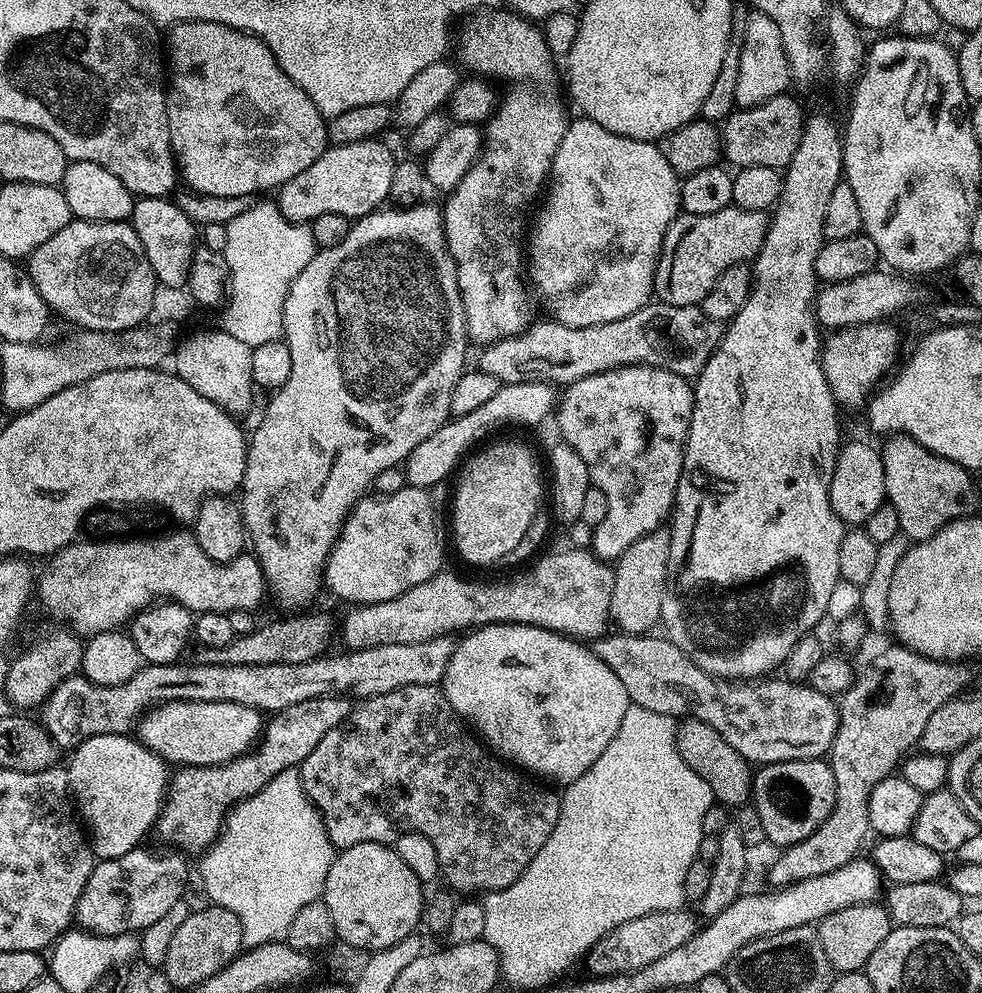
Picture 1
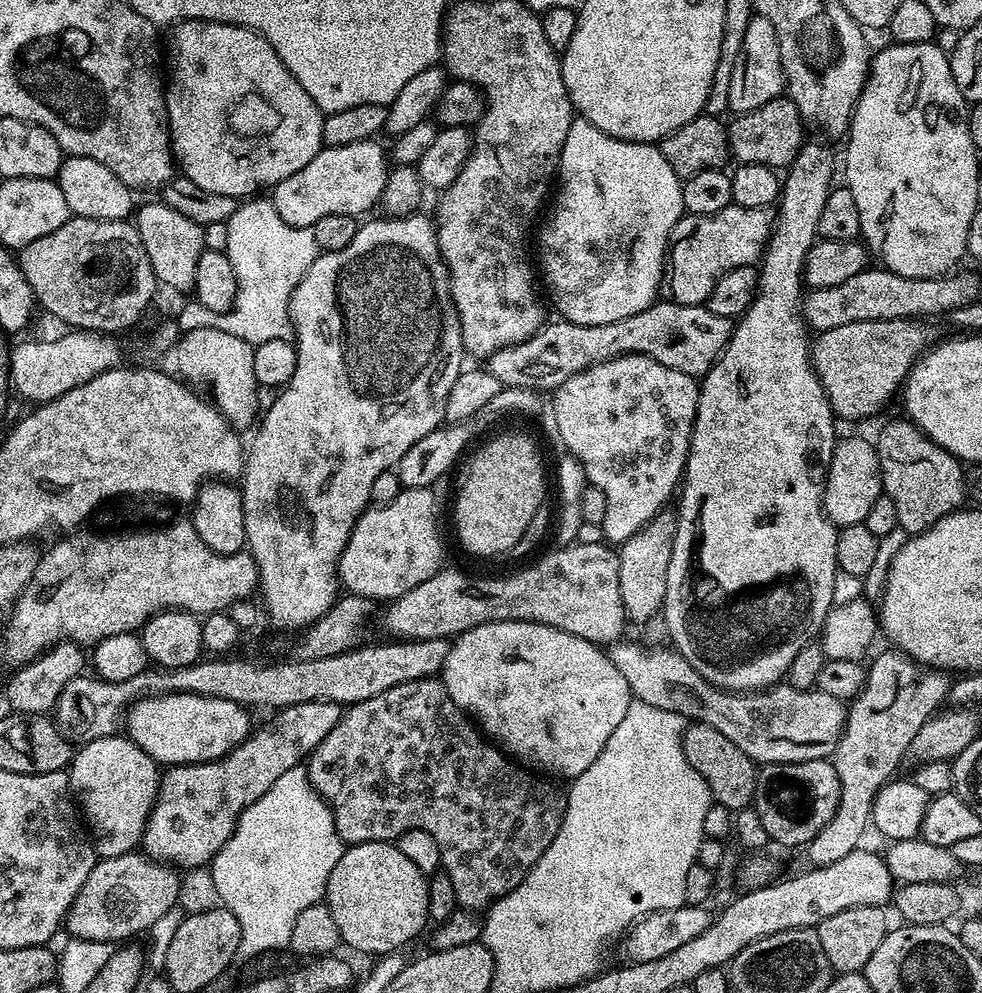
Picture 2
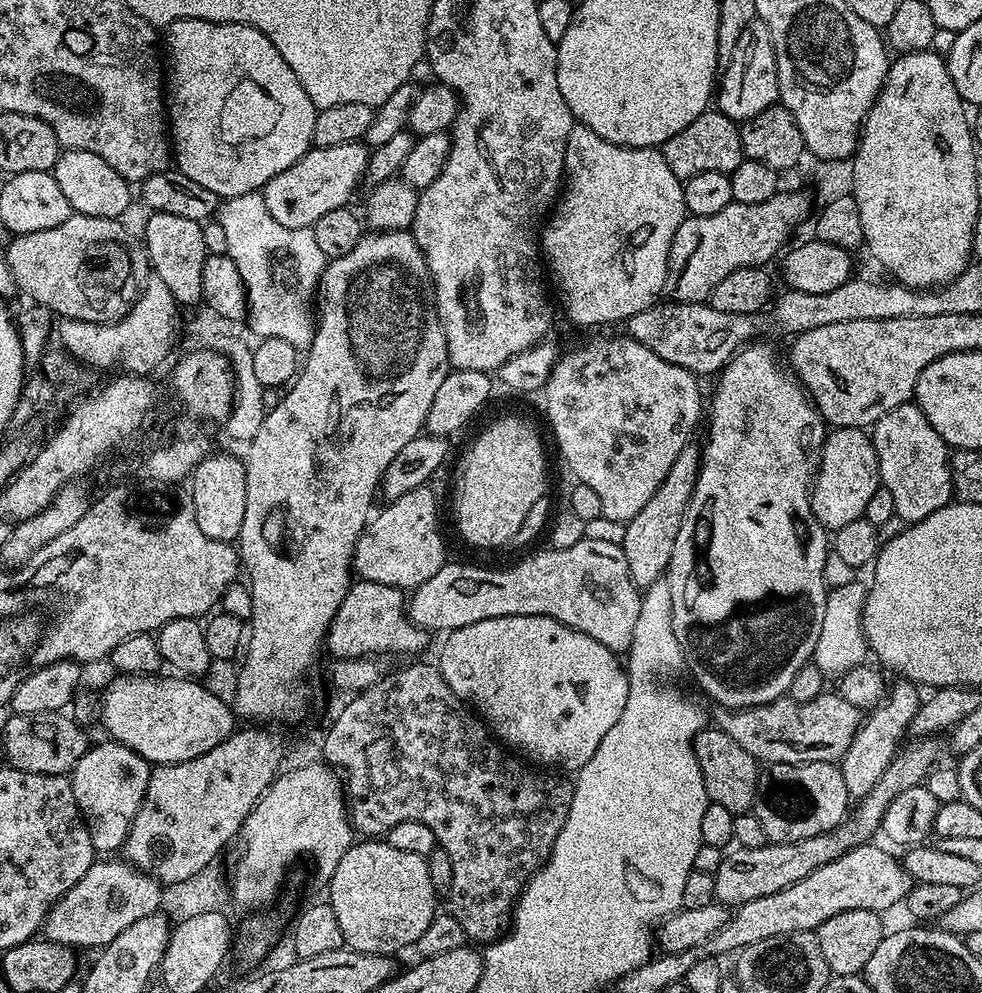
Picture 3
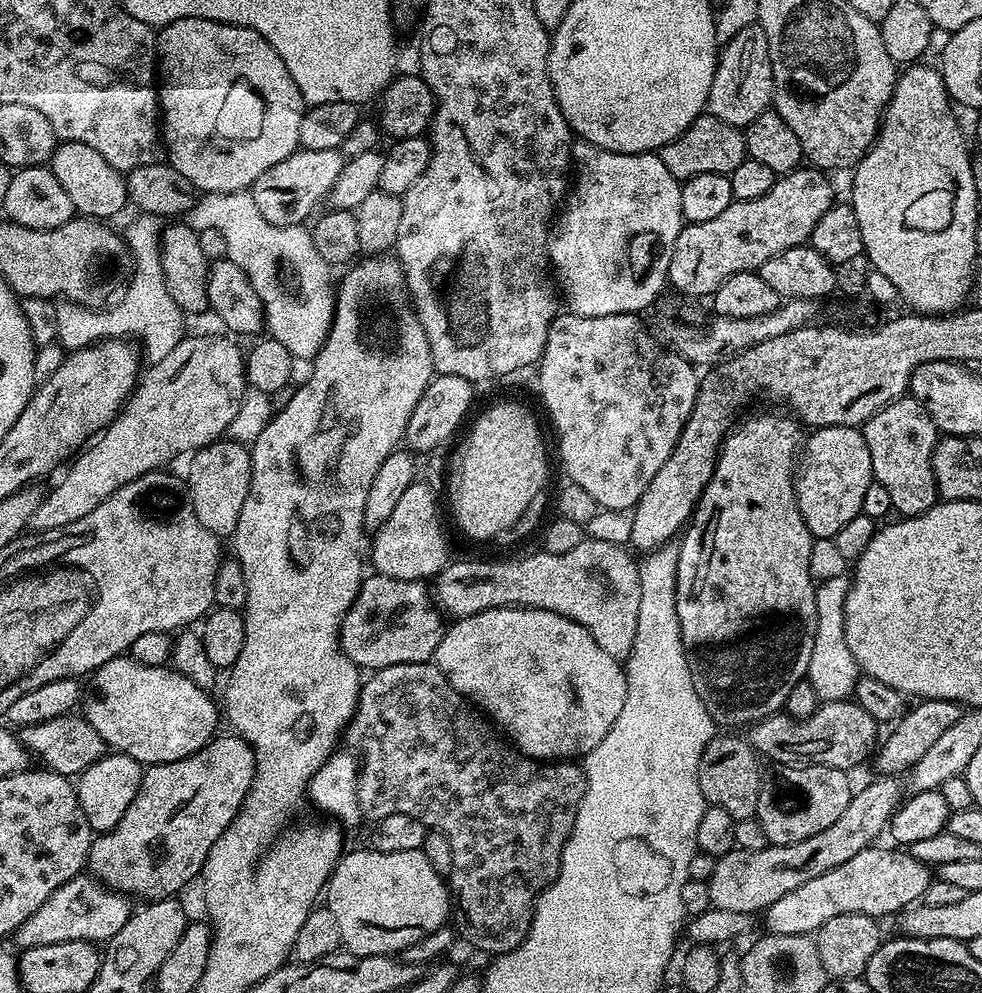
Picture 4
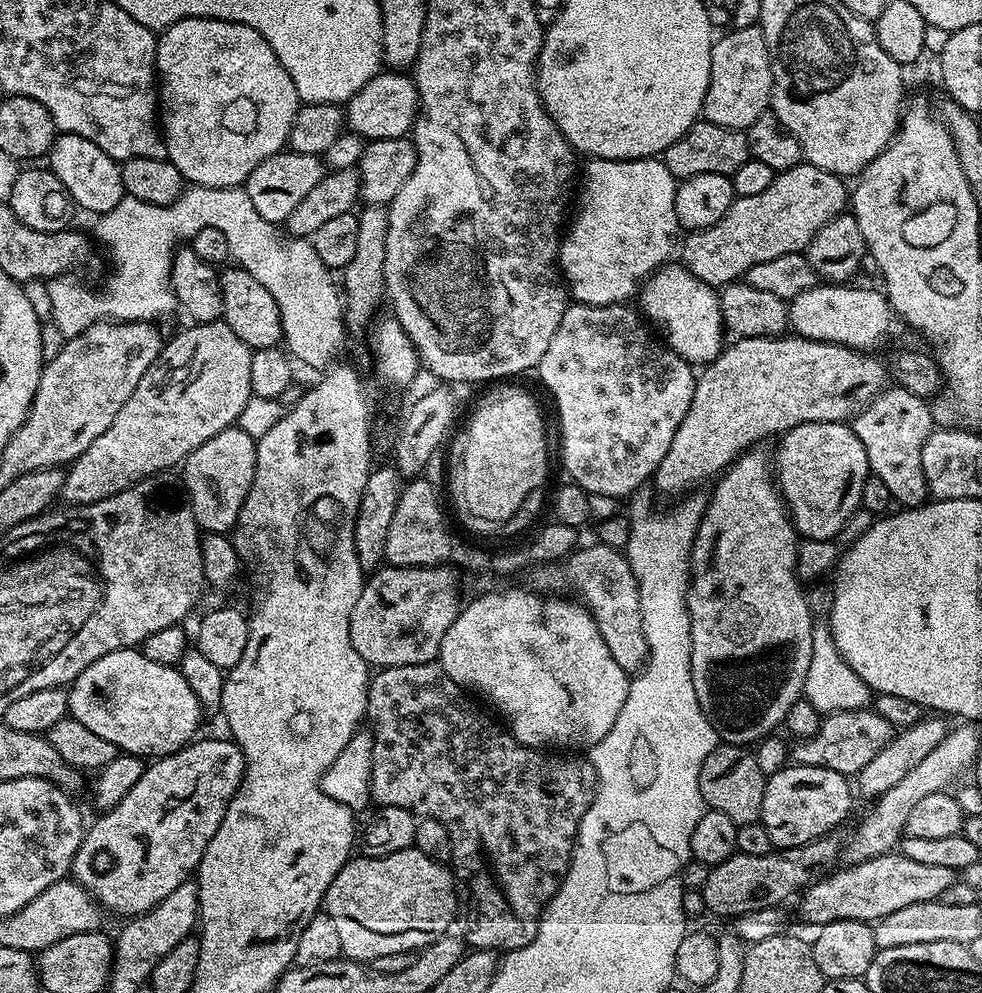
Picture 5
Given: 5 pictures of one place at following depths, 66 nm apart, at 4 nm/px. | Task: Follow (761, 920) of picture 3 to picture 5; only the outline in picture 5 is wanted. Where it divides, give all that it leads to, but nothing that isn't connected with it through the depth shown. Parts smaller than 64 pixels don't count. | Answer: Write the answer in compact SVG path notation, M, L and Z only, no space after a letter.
M896 850L878 858L843 867L830 876L821 875L803 893L805 896L800 904L800 916L806 923L819 926L839 920L875 922L886 918L886 914L894 914L894 910L914 906L914 902L940 899L958 880L957 872L946 870L946 866L929 866L923 862L914 862Z

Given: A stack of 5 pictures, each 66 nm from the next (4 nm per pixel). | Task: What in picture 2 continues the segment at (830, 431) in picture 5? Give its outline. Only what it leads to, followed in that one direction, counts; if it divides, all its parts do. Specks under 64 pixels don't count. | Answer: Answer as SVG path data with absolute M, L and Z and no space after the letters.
M848 436L845 440L843 437L836 445L832 465L828 467L828 478L824 481L824 512L828 519L841 529L851 524L863 524L866 514L870 514L870 506L878 502L883 490L875 443L860 436Z

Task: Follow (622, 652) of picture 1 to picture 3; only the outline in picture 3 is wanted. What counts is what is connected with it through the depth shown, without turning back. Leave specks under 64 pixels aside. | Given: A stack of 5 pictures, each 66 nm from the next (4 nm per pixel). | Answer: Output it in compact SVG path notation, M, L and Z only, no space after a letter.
M825 690L818 698L810 702L794 702L781 698L753 708L717 711L715 723L746 754L750 754L757 762L770 764L809 764L810 762L838 762L850 750L850 742L854 742L854 734L862 723L859 708L850 706L846 698L835 691Z

